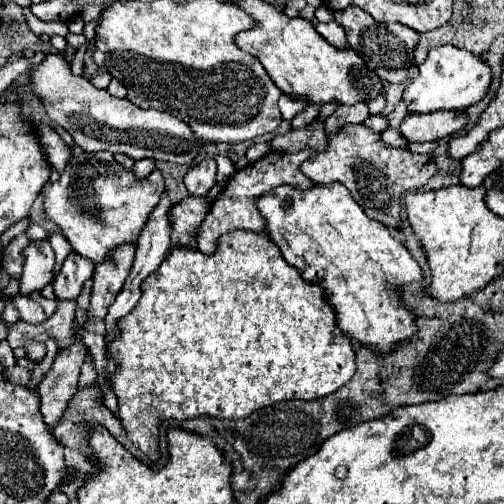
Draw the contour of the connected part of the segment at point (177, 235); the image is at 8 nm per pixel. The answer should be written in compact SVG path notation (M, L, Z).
M186 197L172 207L170 221L172 221L174 243L178 245L190 243L192 231L196 231L196 227L200 225L200 219L204 219L208 205L210 203L204 197Z

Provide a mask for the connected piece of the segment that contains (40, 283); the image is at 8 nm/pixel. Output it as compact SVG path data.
M30 241L26 249L22 249L24 265L20 277L20 293L28 295L32 291L42 291L44 285L52 283L54 275L54 251L50 243L44 241Z

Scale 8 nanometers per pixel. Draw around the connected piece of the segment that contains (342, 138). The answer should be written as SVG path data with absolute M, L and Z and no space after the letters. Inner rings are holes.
M344 125L338 133L328 135L326 151L318 151L316 155L308 157L300 165L300 171L314 183L340 181L352 193L356 203L360 203L368 217L390 229L396 229L400 223L402 193L422 187L436 173L436 165L432 169L432 159L428 155L384 145L378 139L378 133L368 131L364 125Z

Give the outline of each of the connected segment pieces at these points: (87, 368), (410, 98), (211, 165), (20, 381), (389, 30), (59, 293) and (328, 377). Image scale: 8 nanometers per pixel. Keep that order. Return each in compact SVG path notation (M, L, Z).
M90 353L86 357L86 363L82 367L82 375L80 375L80 387L88 387L96 381L96 371L92 369L92 363L90 363Z
M442 45L428 51L428 57L418 65L418 77L414 77L402 93L402 101L408 105L408 113L420 115L438 109L458 109L478 103L492 81L488 65L484 59L472 55L466 49L458 49L452 45Z
M212 157L202 159L196 165L188 167L184 175L184 185L190 195L206 195L206 191L216 183L216 161Z
M20 365L8 367L6 373L8 373L6 377L8 377L12 383L16 383L16 385L26 385L28 379L30 379L30 371L28 371L26 367L20 367Z
M346 7L340 11L334 11L334 19L338 25L344 27L350 47L364 59L364 63L382 79L388 83L400 83L408 77L406 67L414 65L412 51L418 43L418 33L410 27L398 25L398 23L378 23L360 7Z
M74 251L66 257L60 273L54 279L54 293L58 299L76 299L80 295L80 289L86 279L92 277L94 263L90 259L84 259L82 255L76 255Z
M230 231L222 235L216 243L216 251L212 255L200 253L198 249L188 247L170 247L166 259L156 269L156 275L148 275L142 281L142 297L136 303L136 307L122 317L118 323L118 335L106 343L106 351L112 355L112 361L116 363L116 371L112 373L112 389L118 397L118 419L128 435L128 439L152 461L158 461L158 425L162 419L192 419L200 415L220 417L220 419L240 419L248 417L252 411L284 401L284 399L304 399L312 401L318 397L326 397L340 389L344 383L350 381L354 375L356 363L354 363L354 347L350 343L350 337L340 331L336 313L330 307L330 303L324 297L324 289L320 289L316 283L306 281L300 271L284 261L280 255L280 249L264 235L264 233L252 233L252 231Z

